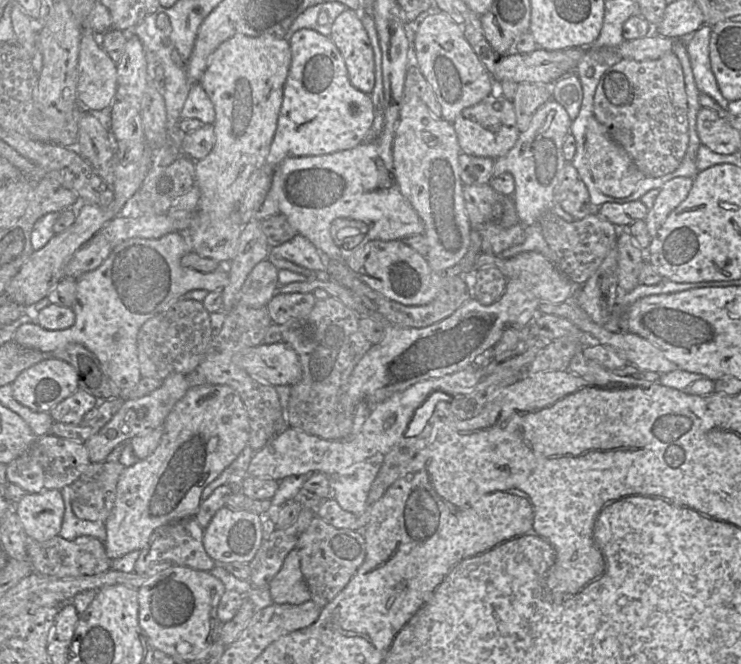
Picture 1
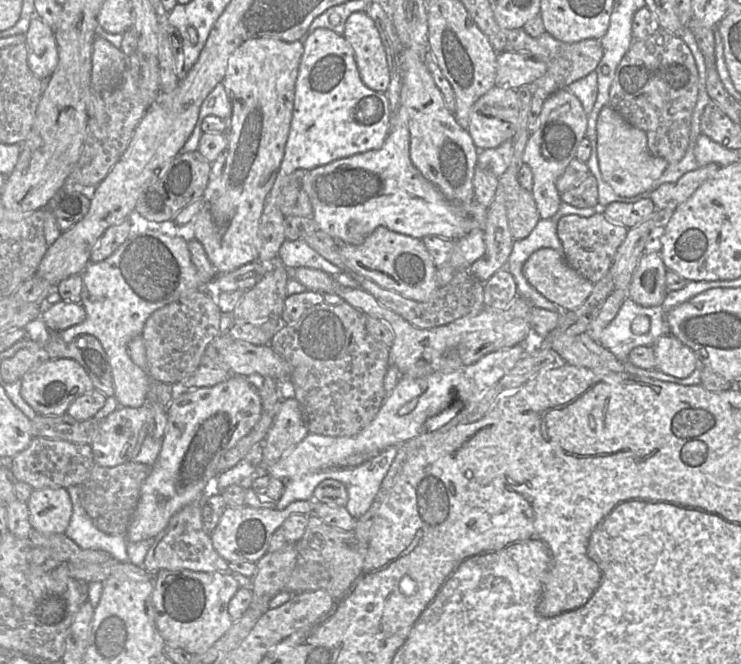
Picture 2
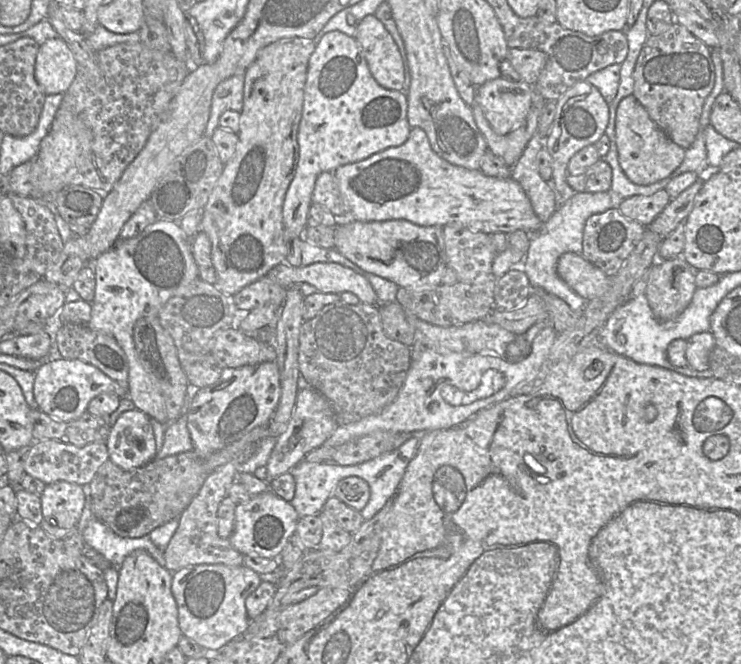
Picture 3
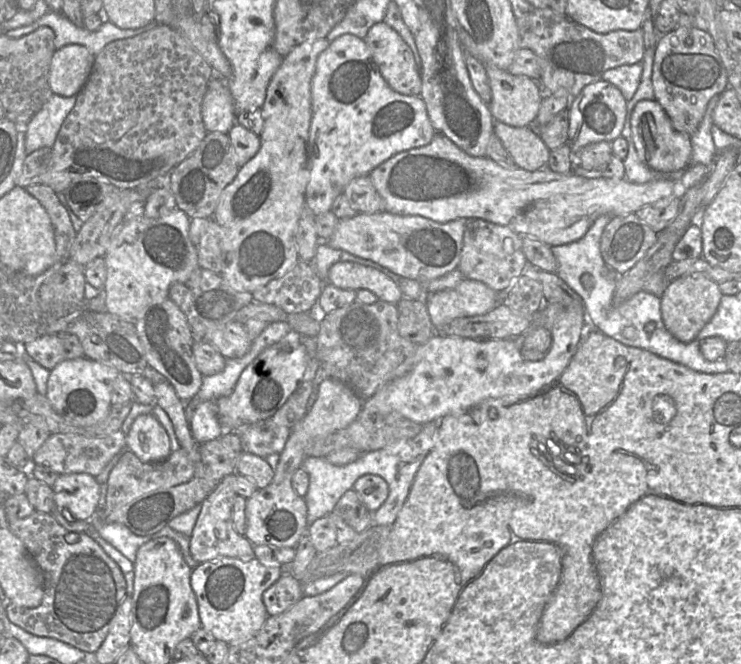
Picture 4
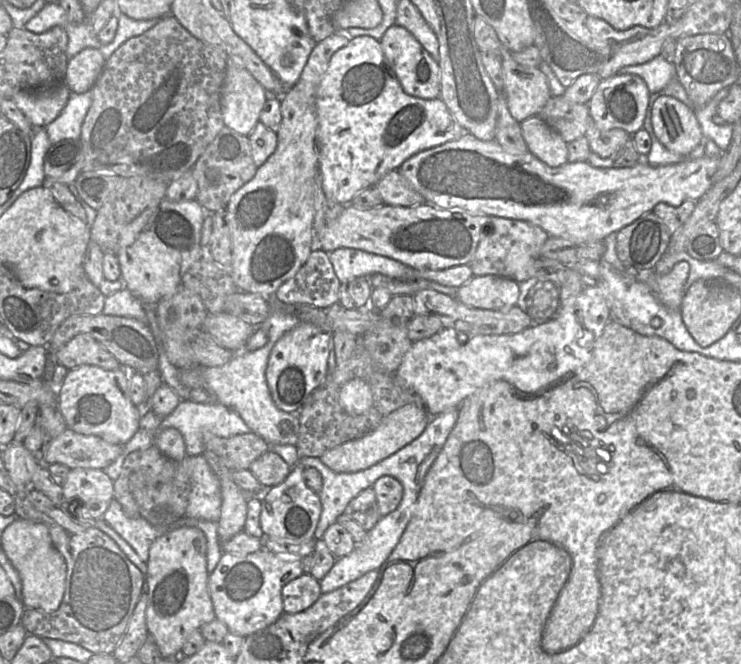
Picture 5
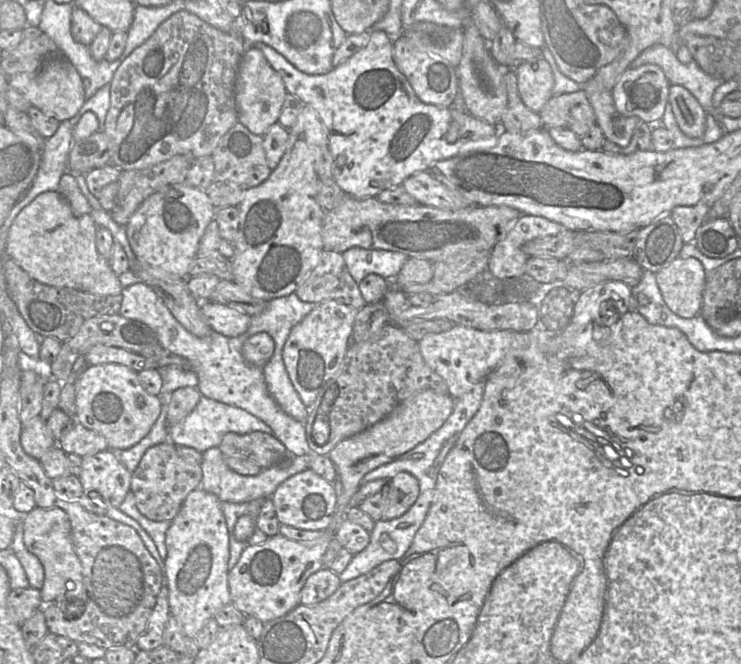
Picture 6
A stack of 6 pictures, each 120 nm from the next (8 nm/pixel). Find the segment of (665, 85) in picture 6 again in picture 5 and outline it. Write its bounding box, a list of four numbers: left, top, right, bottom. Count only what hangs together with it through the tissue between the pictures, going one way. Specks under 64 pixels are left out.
[588,74,651,135]

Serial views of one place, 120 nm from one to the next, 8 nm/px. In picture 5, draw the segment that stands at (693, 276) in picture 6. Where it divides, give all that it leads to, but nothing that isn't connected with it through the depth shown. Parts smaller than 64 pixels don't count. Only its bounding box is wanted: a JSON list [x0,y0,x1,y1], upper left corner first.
[641,261,690,310]

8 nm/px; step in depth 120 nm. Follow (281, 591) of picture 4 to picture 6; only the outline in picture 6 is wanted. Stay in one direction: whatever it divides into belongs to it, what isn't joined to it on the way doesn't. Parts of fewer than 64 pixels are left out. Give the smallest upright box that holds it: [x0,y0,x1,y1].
[300,568,342,605]

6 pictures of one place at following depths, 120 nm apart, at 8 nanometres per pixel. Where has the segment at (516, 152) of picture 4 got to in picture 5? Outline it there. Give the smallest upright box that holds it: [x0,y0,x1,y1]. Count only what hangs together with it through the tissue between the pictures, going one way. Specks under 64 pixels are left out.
[520,116,568,167]

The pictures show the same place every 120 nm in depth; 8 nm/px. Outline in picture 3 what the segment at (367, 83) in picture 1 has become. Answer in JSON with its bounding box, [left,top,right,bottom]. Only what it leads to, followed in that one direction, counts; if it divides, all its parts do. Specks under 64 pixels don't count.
[354,15,407,93]

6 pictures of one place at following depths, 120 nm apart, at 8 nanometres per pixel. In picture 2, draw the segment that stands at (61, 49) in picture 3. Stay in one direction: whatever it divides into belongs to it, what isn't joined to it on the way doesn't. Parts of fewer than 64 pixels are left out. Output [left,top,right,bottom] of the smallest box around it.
[26,15,58,81]

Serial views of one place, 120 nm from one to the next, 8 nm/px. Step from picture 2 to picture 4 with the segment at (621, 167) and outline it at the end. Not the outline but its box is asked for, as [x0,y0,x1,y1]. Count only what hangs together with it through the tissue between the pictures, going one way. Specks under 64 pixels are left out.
[629,99,691,172]

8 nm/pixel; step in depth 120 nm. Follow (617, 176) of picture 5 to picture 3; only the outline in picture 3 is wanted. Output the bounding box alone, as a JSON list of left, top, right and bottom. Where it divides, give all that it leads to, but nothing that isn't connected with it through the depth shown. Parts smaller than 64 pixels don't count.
[332,127,543,235]

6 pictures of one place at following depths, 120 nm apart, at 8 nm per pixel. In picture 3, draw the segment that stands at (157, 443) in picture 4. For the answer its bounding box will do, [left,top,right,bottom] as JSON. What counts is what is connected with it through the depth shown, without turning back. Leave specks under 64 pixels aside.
[105,410,156,468]

